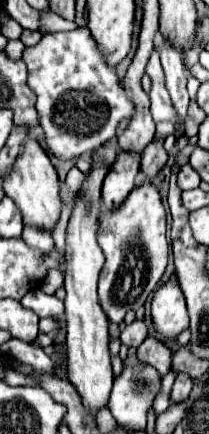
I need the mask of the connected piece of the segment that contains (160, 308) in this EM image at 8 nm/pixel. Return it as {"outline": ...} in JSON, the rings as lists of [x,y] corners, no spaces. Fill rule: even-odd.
{"outline":[[[174,277],[154,293],[150,315],[152,315],[154,331],[166,341],[176,339],[184,329],[188,329],[184,295],[176,285]]]}

